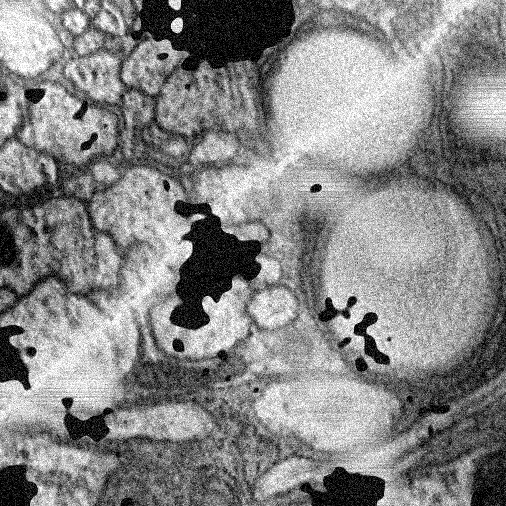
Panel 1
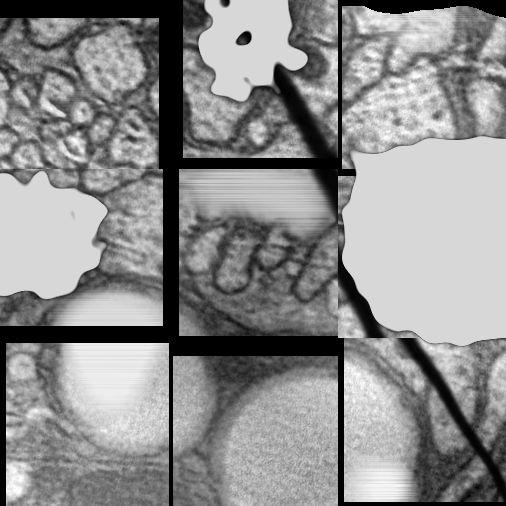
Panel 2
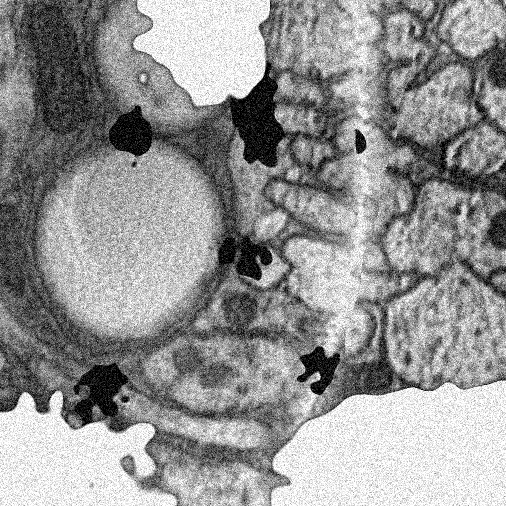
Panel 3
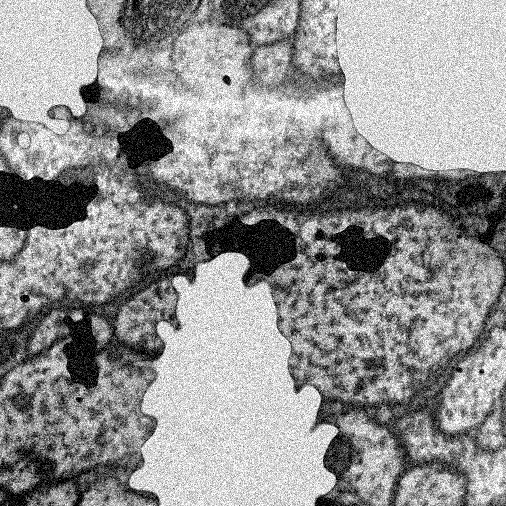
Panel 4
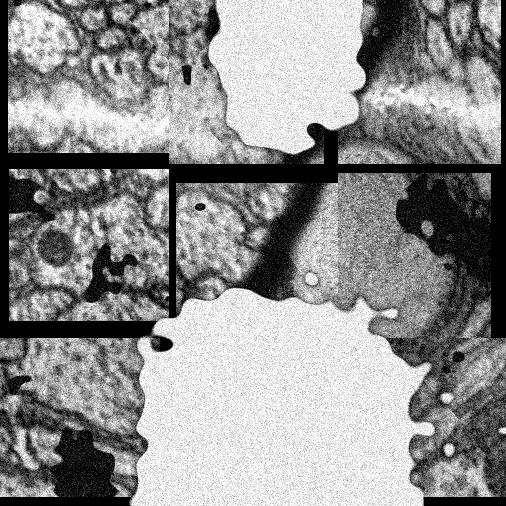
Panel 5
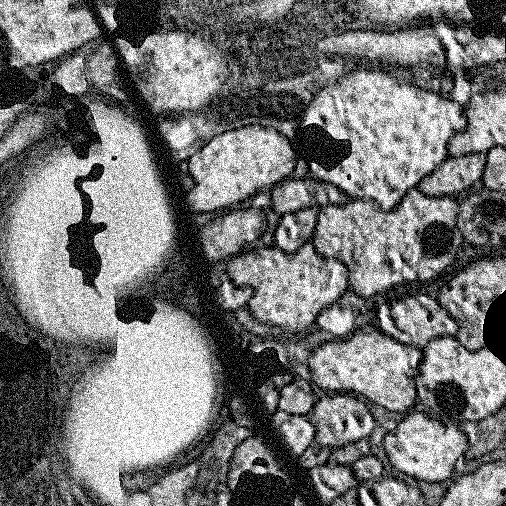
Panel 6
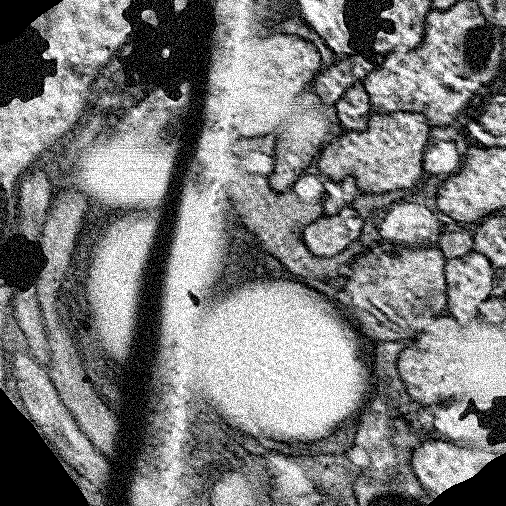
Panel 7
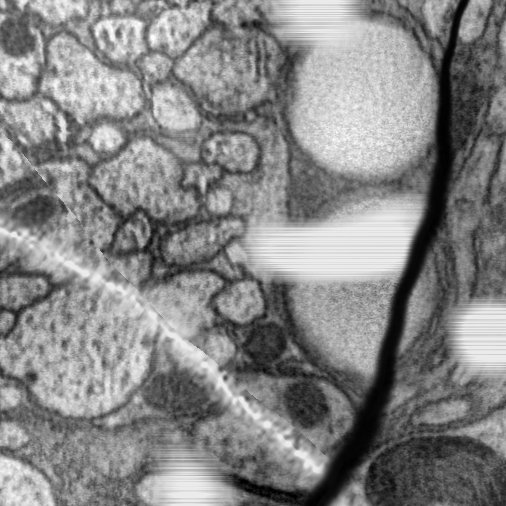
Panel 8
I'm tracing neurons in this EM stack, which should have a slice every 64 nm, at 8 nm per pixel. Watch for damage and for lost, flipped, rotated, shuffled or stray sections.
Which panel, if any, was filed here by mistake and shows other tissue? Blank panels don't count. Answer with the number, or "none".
4

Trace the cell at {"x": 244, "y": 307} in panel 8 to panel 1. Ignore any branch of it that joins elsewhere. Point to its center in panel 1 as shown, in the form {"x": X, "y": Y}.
{"x": 275, "y": 308}

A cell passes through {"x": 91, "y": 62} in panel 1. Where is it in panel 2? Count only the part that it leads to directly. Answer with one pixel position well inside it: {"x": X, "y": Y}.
{"x": 133, "y": 143}

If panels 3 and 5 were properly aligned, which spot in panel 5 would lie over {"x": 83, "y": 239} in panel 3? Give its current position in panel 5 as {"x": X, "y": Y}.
{"x": 403, "y": 252}

